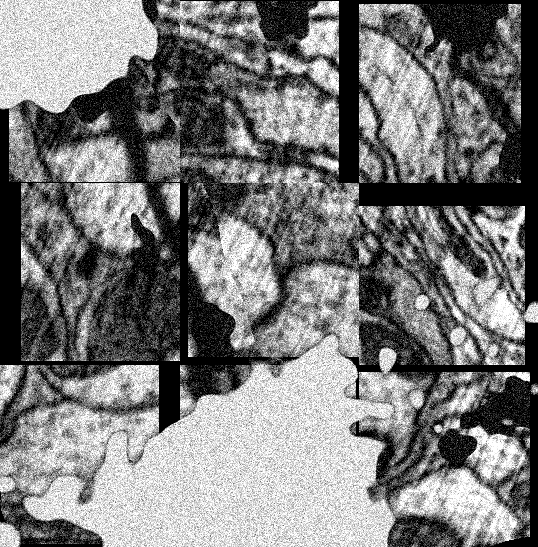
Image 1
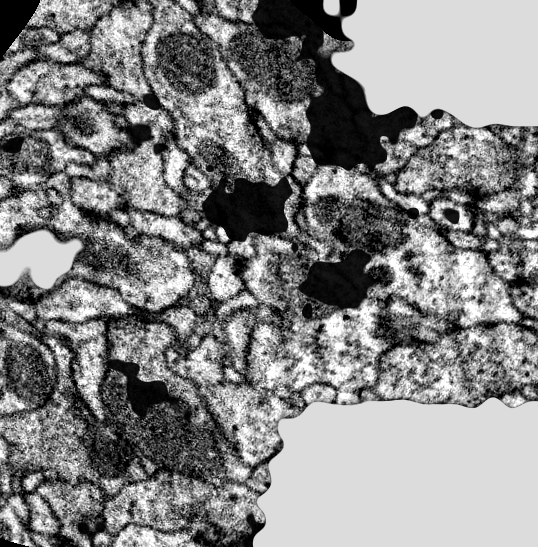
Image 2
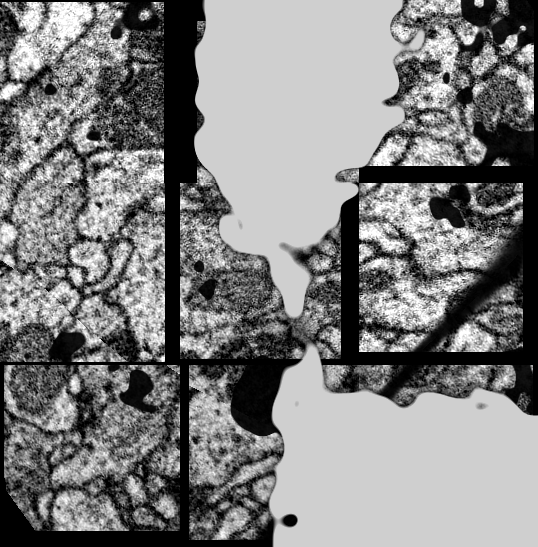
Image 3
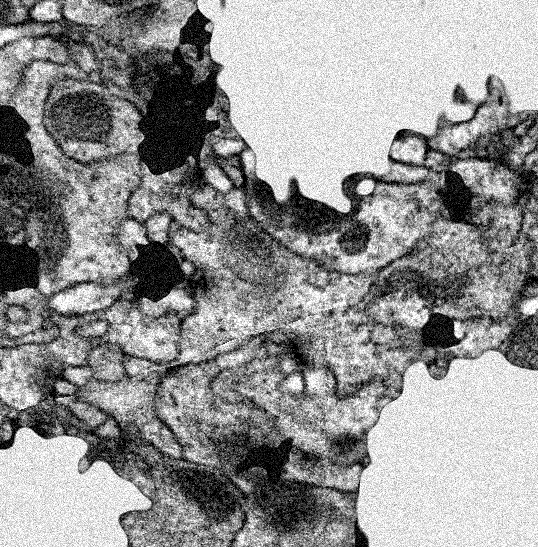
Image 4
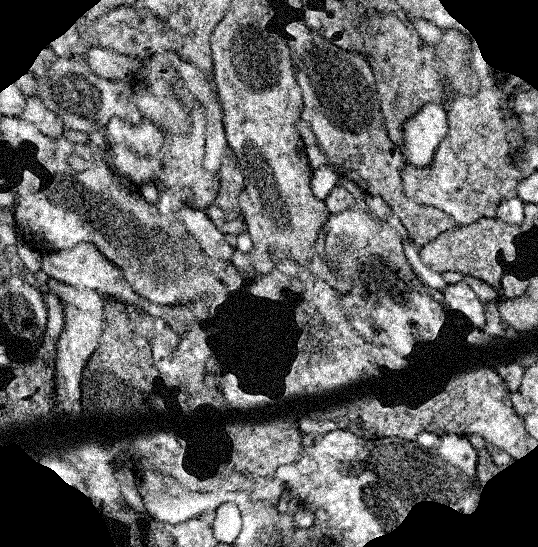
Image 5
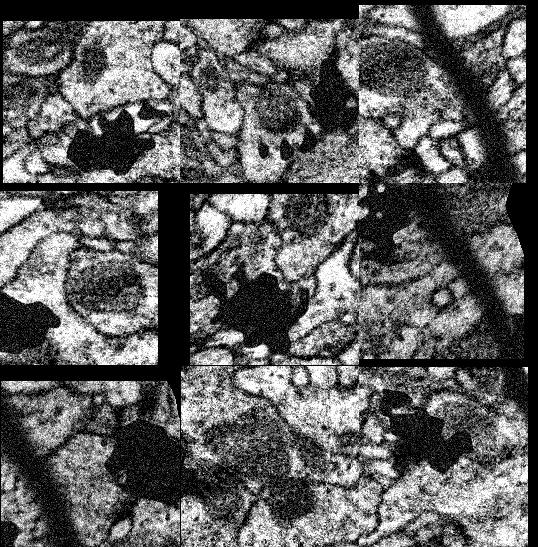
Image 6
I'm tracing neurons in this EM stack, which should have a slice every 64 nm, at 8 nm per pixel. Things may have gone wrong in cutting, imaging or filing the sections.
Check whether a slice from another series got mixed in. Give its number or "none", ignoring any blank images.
1

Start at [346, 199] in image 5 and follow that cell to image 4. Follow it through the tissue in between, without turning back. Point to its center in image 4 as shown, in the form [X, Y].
[232, 169]

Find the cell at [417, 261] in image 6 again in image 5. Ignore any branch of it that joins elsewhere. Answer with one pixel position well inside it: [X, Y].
[257, 432]

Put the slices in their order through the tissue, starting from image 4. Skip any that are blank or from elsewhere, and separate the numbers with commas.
4, 6, 3, 2, 5

